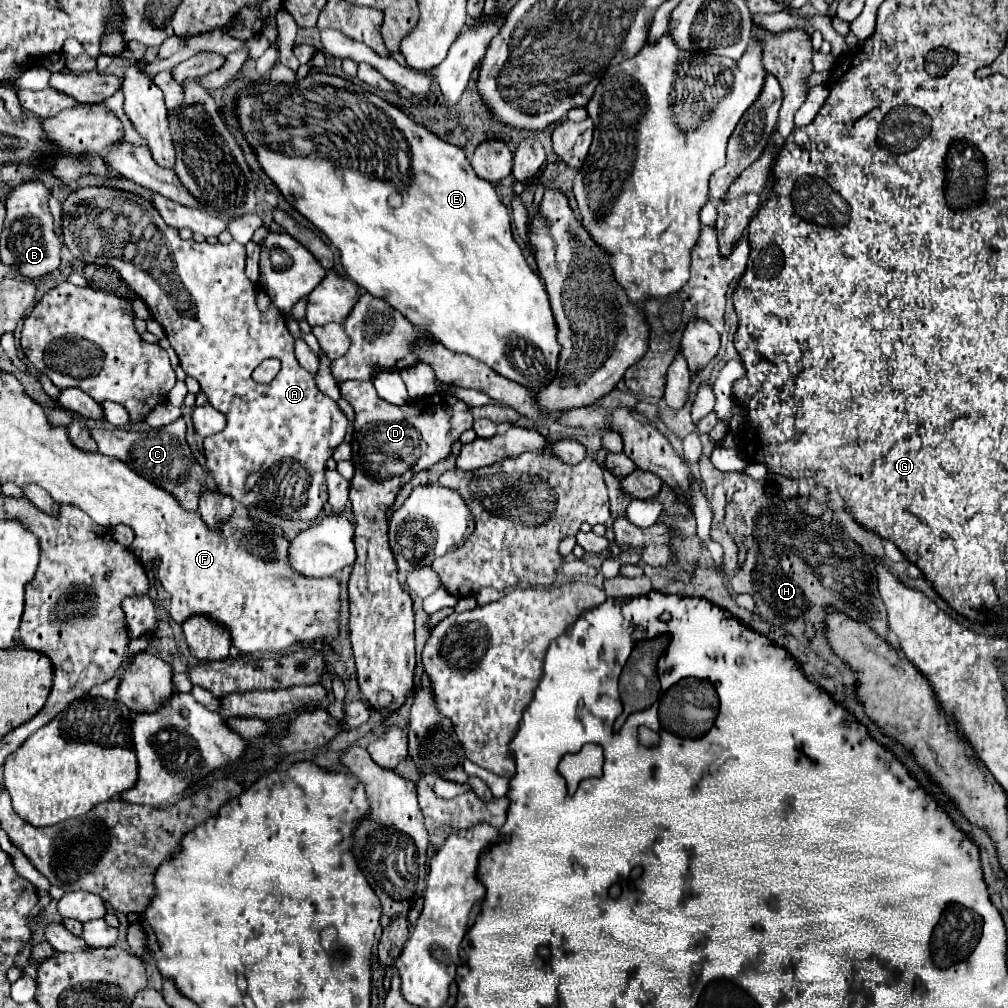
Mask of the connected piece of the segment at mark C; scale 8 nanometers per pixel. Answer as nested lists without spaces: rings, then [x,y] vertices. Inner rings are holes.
[[[182,418],[174,420],[168,426],[156,428],[156,430],[104,430],[94,428],[90,430],[92,438],[98,444],[98,450],[106,456],[118,458],[122,462],[128,462],[134,472],[144,476],[146,480],[154,482],[156,486],[164,488],[166,492],[172,492],[184,504],[188,510],[198,510],[198,492],[206,484],[206,476],[202,466],[194,460],[188,444],[186,444],[186,424]]]

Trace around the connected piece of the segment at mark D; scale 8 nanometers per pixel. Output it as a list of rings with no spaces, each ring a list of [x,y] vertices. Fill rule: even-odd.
[[[344,380],[338,382],[340,396],[350,402],[354,408],[354,424],[366,424],[362,430],[356,430],[352,434],[352,464],[354,464],[354,478],[350,484],[350,502],[356,516],[356,532],[354,532],[354,546],[356,546],[356,562],[352,568],[352,576],[348,582],[350,592],[350,640],[354,648],[354,660],[358,670],[358,686],[370,706],[384,718],[398,712],[402,704],[408,698],[408,692],[414,690],[414,612],[412,612],[412,600],[406,590],[400,588],[396,580],[396,560],[392,556],[392,550],[388,546],[388,524],[386,524],[386,510],[394,502],[400,488],[410,480],[410,472],[416,474],[416,470],[426,470],[434,466],[436,462],[444,460],[450,454],[452,444],[460,438],[464,430],[472,426],[472,414],[470,408],[454,398],[448,392],[432,394],[424,398],[408,400],[402,406],[388,404],[378,398],[376,388],[370,380]],[[380,690],[392,692],[394,700],[388,710],[382,710],[376,704],[376,696]]]

